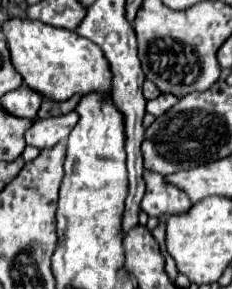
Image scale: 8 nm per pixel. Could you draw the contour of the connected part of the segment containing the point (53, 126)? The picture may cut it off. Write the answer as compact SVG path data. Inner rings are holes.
M63 114L57 118L47 118L47 120L35 120L33 126L25 132L25 142L29 146L35 146L39 150L45 148L53 148L55 144L59 144L61 140L65 140L73 126L77 124L77 114Z

